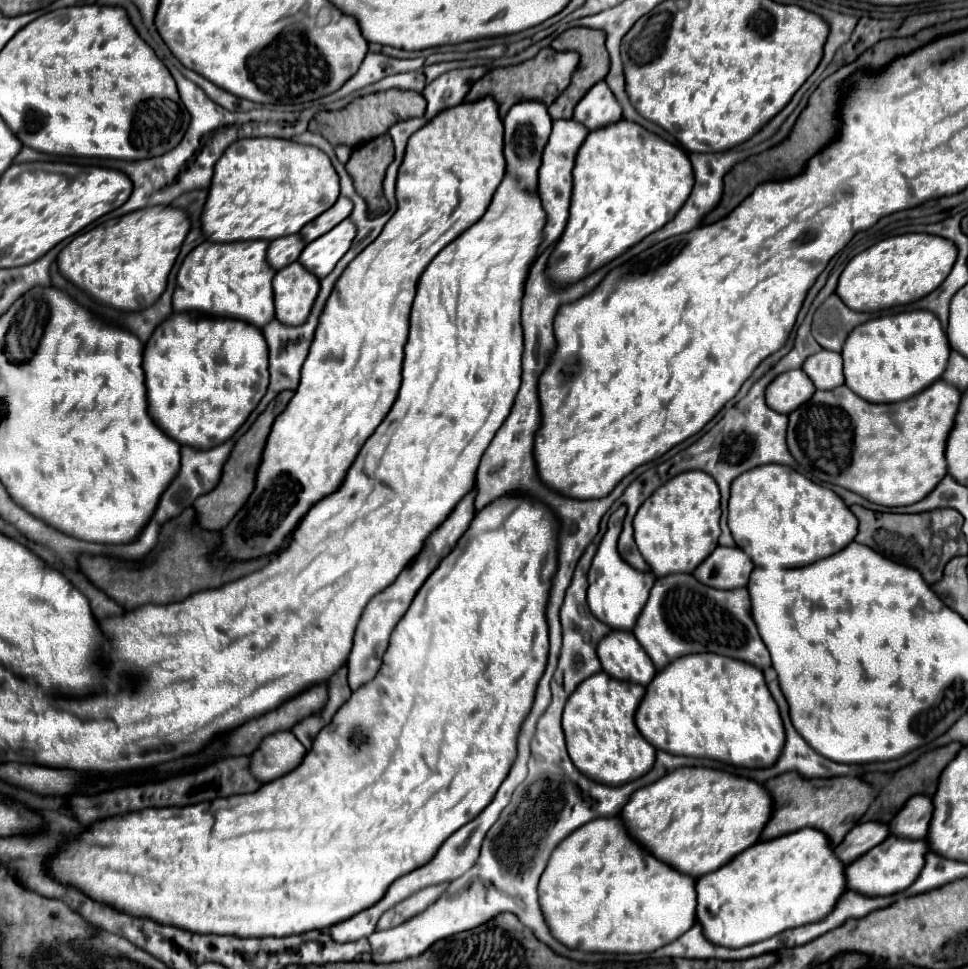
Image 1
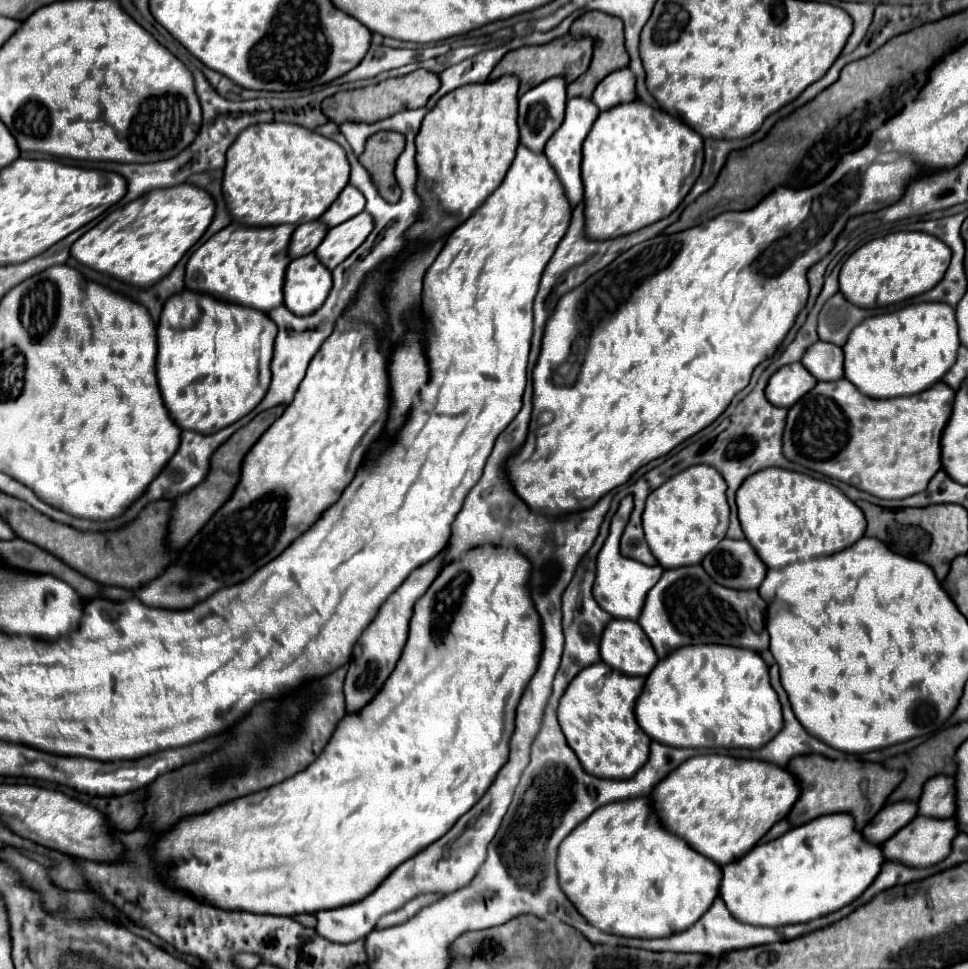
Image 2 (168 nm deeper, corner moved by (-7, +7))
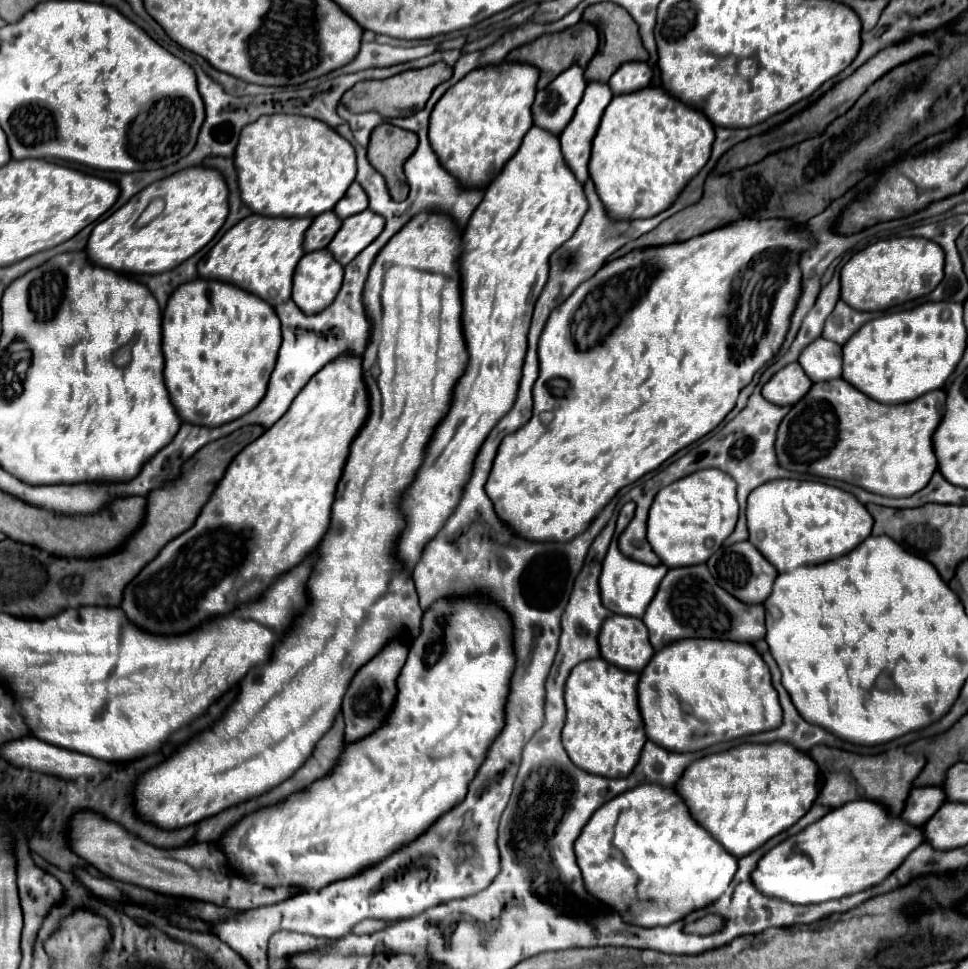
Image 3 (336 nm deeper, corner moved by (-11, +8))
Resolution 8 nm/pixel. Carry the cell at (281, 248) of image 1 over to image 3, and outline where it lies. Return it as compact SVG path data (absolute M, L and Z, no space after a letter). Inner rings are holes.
M323 212L321 216L313 218L311 226L305 232L305 242L303 242L305 252L327 248L333 236L337 234L339 226L341 226L341 220L337 220L333 212Z

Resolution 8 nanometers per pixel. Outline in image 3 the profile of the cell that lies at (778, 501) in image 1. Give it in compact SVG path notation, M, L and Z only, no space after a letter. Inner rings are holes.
M777 478L761 484L747 498L749 542L777 568L791 572L803 564L819 564L851 552L871 534L873 518L849 492L815 480Z

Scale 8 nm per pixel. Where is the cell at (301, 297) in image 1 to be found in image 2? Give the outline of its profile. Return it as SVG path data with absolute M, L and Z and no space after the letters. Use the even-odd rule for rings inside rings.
M315 253L293 259L285 277L285 307L295 315L311 315L325 303L331 285L331 271Z

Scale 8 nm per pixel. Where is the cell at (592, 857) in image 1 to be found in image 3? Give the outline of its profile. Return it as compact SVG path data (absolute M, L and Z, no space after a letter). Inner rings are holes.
M641 784L609 800L609 804L603 804L575 840L575 856L585 888L591 892L591 896L613 908L625 924L645 928L659 924L667 926L685 918L693 910L713 904L727 890L737 872L737 858L729 856L729 852L723 852L715 840L709 840L709 836L705 836L705 832L693 824L693 818L689 812L685 812L677 792L657 784Z

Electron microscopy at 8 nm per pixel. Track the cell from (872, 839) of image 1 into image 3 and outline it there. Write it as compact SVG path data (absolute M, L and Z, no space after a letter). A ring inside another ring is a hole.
M937 786L913 788L909 792L901 818L911 826L921 826L921 824L925 824L925 820L929 820L929 816L933 816L937 812L937 808L943 804L943 800L945 800L945 796L941 796L941 788L937 788Z

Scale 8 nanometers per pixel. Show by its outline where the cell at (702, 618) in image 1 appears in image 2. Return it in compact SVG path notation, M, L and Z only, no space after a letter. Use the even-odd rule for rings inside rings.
M701 565L667 569L661 575L661 581L657 581L657 585L649 591L649 597L637 623L645 629L659 659L667 657L679 647L695 643L721 643L761 653L769 647L769 635L767 631L755 633L749 627L747 607L743 599L761 597L757 591L737 591L717 585Z

